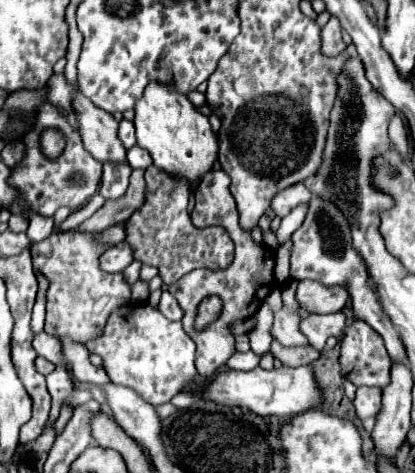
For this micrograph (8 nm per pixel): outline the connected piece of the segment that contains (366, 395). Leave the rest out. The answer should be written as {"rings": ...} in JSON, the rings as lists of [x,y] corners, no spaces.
{"rings":[[[361,386],[361,388],[357,388],[357,398],[355,398],[353,404],[355,404],[357,416],[361,420],[377,418],[379,410],[381,410],[381,390],[379,388]]]}

